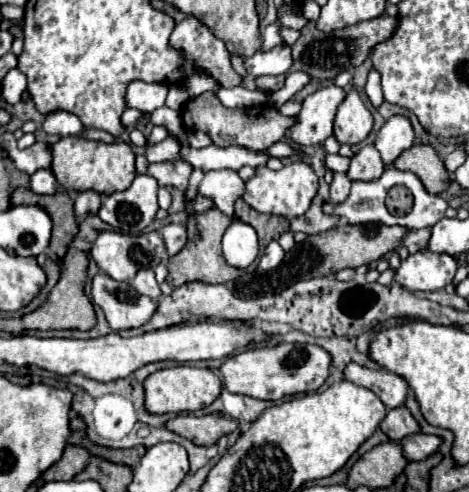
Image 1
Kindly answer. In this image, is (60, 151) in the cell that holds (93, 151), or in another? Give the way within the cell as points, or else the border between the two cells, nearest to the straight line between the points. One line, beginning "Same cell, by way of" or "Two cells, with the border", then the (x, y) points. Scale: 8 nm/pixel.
Same cell, by way of (75, 158)

